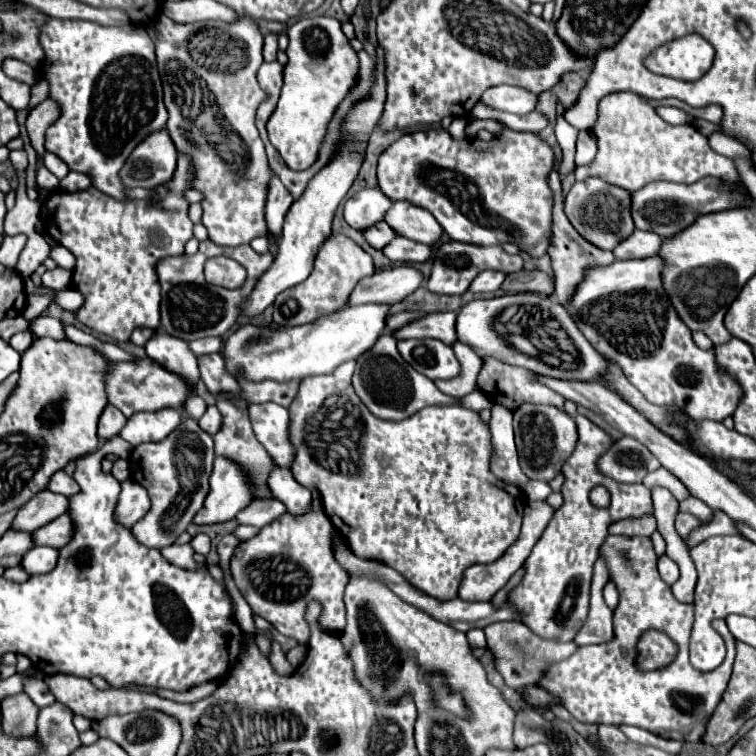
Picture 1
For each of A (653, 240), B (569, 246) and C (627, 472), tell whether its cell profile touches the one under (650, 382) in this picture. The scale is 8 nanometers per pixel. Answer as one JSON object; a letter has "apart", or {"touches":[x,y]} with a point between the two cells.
{"A":{"touches":[637,258]},"B":{"touches":[582,275]},"C":"apart"}

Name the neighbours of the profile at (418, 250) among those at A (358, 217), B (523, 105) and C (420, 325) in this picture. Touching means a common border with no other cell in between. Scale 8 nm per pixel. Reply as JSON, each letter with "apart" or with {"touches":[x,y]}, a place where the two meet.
{"A":"apart","B":"apart","C":"apart"}

